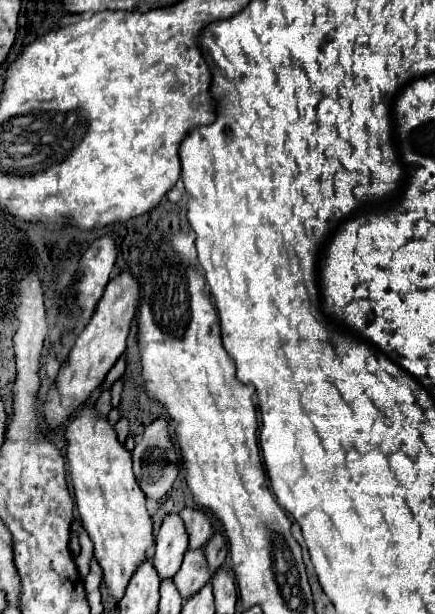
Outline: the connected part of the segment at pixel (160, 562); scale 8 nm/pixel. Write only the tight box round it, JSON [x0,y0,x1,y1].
[154,514,188,578]

